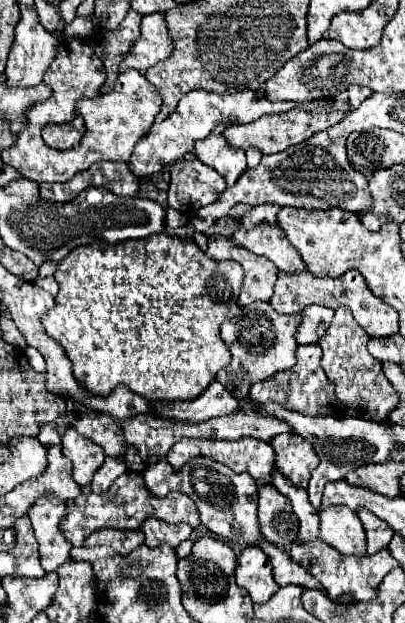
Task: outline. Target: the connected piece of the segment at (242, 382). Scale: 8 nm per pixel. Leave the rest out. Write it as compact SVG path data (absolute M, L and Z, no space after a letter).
M255 301L241 309L237 317L221 325L221 337L229 347L233 359L231 363L217 373L217 381L231 393L235 399L247 397L249 385L271 377L275 371L283 371L295 365L297 341L295 333L301 325L303 315L283 315L277 313L271 303Z

